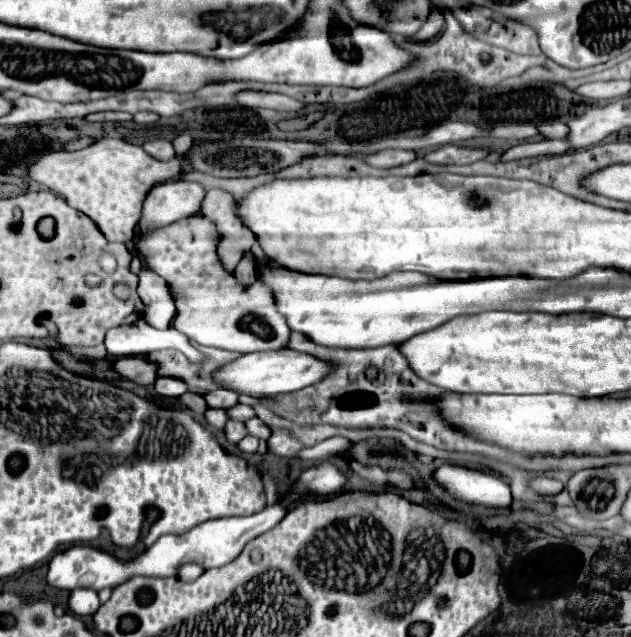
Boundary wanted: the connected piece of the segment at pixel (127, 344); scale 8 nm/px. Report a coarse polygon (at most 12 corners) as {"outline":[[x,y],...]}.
{"outline":[[142,318],[108,332],[114,358],[176,348],[175,328],[156,330]]}

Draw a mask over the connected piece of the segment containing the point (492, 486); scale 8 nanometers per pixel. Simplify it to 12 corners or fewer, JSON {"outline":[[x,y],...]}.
{"outline":[[454,464],[434,473],[439,488],[468,504],[510,506],[496,474]]}

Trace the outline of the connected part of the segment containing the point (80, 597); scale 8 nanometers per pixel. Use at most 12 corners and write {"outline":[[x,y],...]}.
{"outline":[[88,588],[72,590],[68,604],[78,616],[100,608],[98,594]]}

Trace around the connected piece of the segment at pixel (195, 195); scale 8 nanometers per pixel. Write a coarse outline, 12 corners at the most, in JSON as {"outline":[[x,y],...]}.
{"outline":[[172,180],[152,188],[140,228],[200,212],[206,190]]}

